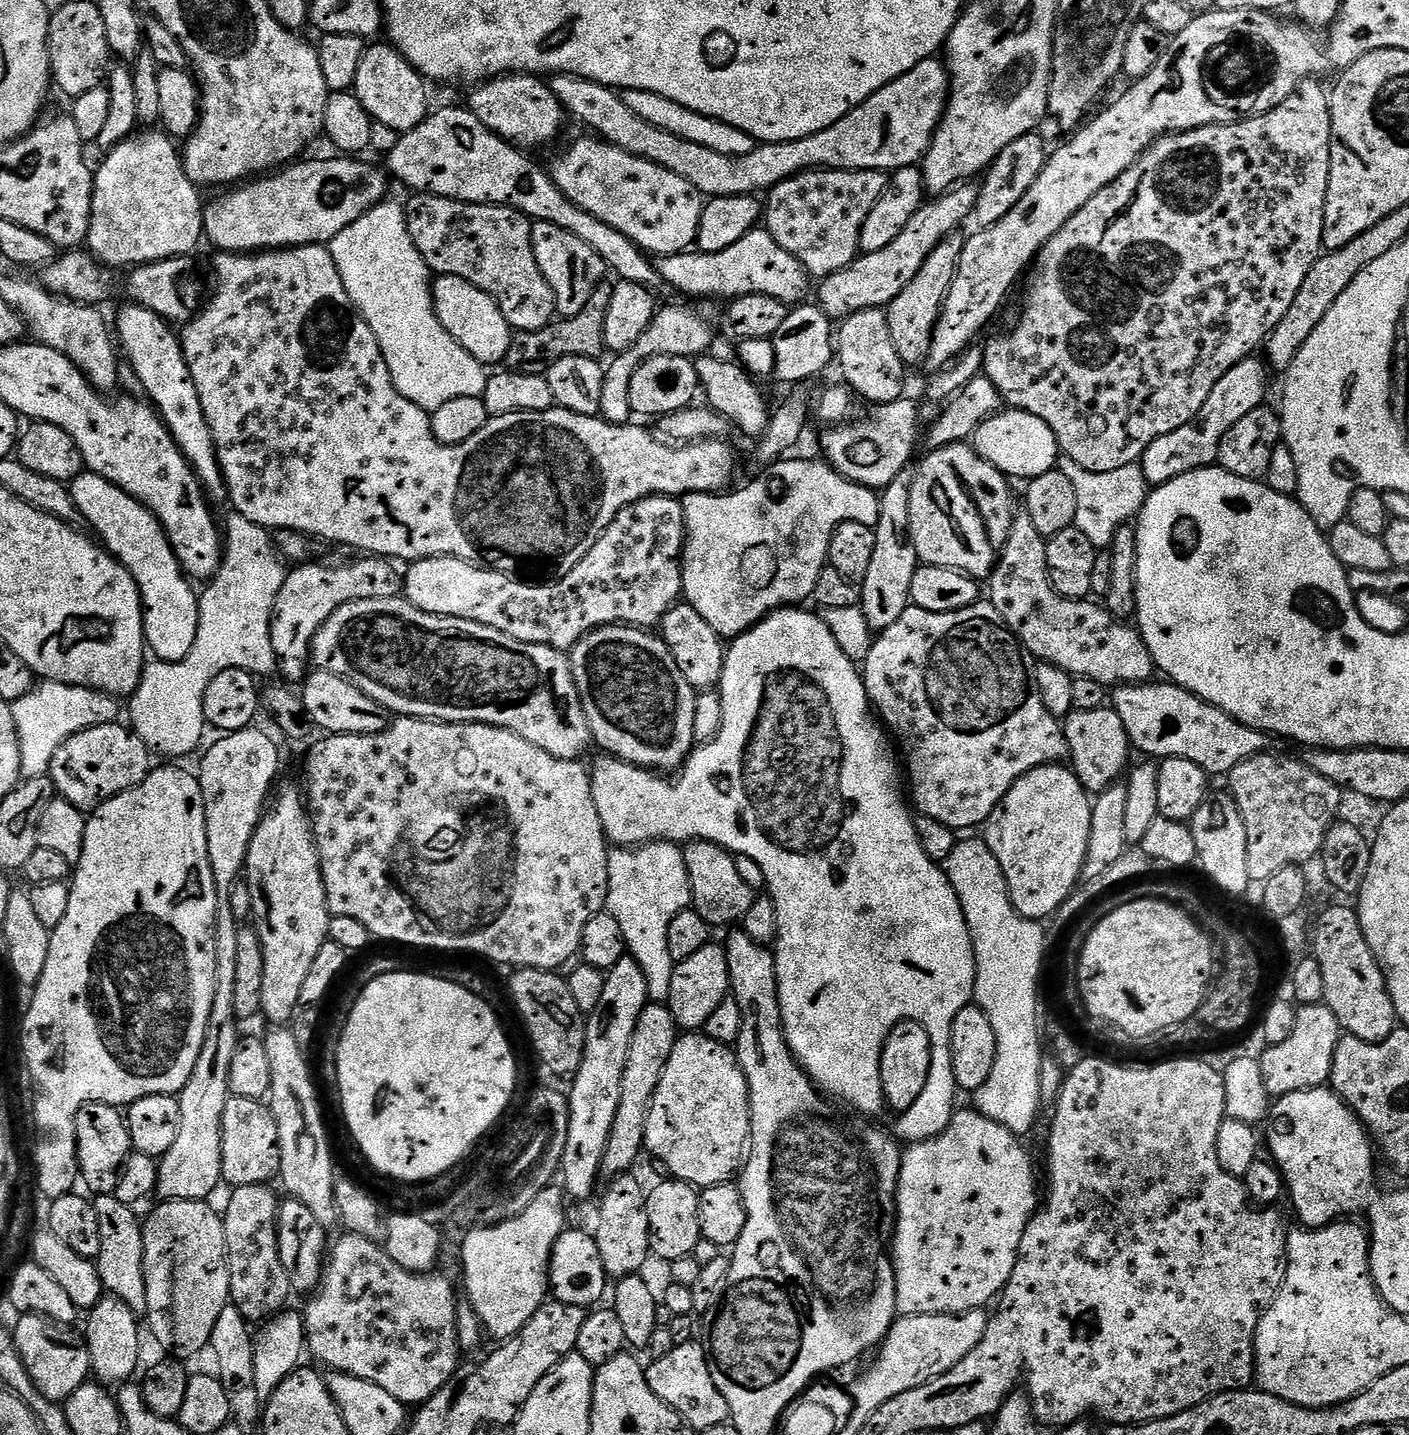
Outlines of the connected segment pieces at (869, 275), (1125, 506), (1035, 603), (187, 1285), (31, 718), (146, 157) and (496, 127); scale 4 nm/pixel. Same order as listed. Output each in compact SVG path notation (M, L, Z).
M965 182L952 189L947 194L937 195L929 199L906 222L906 230L885 246L882 250L874 250L874 254L861 254L856 261L834 274L823 277L820 284L820 300L818 306L833 322L845 320L850 314L858 314L858 310L870 310L871 308L887 309L889 304L914 282L918 270L922 270L922 262L934 254L934 246L942 242L952 232L961 231L964 223L976 211L976 203L980 197L980 189L975 183Z
M1061 455L1056 470L1065 474L1073 483L1074 494L1077 495L1074 526L1082 530L1082 534L1085 534L1098 550L1111 547L1112 540L1120 529L1139 515L1148 499L1150 485L1145 482L1145 475L1137 463L1122 466L1120 470L1096 472L1084 470L1069 456Z
M1023 510L1017 511L1012 518L1008 540L1004 543L1000 559L996 561L996 567L993 568L990 577L990 603L996 607L996 614L1004 627L1020 641L1023 651L1029 657L1037 656L1037 661L1058 666L1074 678L1094 678L1094 682L1102 682L1106 686L1149 683L1153 679L1152 672L1157 671L1157 666L1152 660L1150 650L1146 650L1146 642L1140 637L1139 631L1131 623L1117 620L1103 603L1071 600L1058 594L1058 590L1054 590L1054 586L1048 580L1047 545L1046 537L1038 534L1030 514Z
M166 1200L157 1203L144 1225L144 1273L146 1274L146 1302L148 1315L146 1328L165 1348L165 1353L176 1358L196 1356L209 1347L214 1322L218 1314L230 1304L230 1274L221 1213L210 1210L203 1200Z
M44 682L41 685L10 704L20 743L20 774L30 780L49 775L56 752L71 736L94 726L115 723L119 717L117 699L104 692L70 684Z
M144 130L144 133L139 136L139 134L133 135L131 138L122 141L119 145L112 148L111 151L107 153L108 156L104 161L100 164L100 169L97 167L94 172L94 187L92 189L92 217L90 218L90 230L88 231L88 238L86 241L87 251L91 252L93 256L96 257L97 260L102 264L107 264L109 268L113 270L119 270L119 268L124 268L123 270L131 270L133 268L139 268L142 264L153 264L154 262L158 262L159 260L169 260L170 258L174 258L175 256L186 256L192 253L195 253L195 248L199 246L200 240L202 244L202 237L204 236L204 209L206 207L205 201L200 201L200 195L202 195L201 189L192 181L188 175L186 174L186 170L184 169L184 162L181 156L181 153L178 151L178 148L175 148L173 137L165 134L160 130Z
M509 72L485 80L469 91L472 93L468 96L466 107L469 112L474 113L478 122L482 122L482 126L486 126L495 136L501 136L508 143L524 150L544 148L559 138L566 113L562 102L554 98L551 87L540 80L543 79L531 72Z

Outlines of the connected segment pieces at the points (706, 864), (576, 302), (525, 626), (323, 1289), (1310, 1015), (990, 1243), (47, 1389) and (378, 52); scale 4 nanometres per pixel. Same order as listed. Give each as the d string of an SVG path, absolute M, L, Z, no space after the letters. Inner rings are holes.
M709 840L691 841L683 845L682 851L686 870L690 874L691 907L713 929L724 928L727 924L739 925L746 910L754 906L757 893L746 886L742 874L738 874L736 856Z
M535 221L532 226L532 245L534 258L538 258L538 270L542 270L542 278L550 282L550 290L554 290L556 311L561 317L578 314L590 302L594 290L605 283L606 269L604 260L582 238L570 234L570 230L562 230L562 226L554 226L550 222Z
M647 496L623 508L614 518L614 522L610 522L610 526L602 534L602 538L598 538L594 550L590 550L590 554L586 554L586 558L582 558L582 562L578 562L578 566L574 566L574 570L570 570L570 574L566 574L558 581L525 582L523 580L517 580L515 576L507 576L506 574L495 572L489 568L482 568L479 564L471 564L470 562L459 560L453 556L435 556L434 558L426 558L425 560L413 560L407 565L408 572L406 568L406 571L403 573L403 595L415 608L422 610L426 614L438 614L439 616L449 616L450 618L462 618L470 622L478 622L482 626L490 626L502 634L510 634L510 638L518 638L518 642L545 644L551 648L571 650L583 636L587 635L588 632L595 631L596 628L606 628L611 624L627 624L630 628L652 630L655 629L655 624L657 627L663 621L664 615L681 599L684 590L684 583L682 582L682 574L684 573L682 567L684 534L683 503L675 496Z
M344 1234L341 1237L337 1244L335 1241L331 1245L330 1251L327 1253L326 1267L320 1287L309 1299L313 1300L305 1308L302 1308L307 1351L310 1356L312 1352L313 1358L317 1360L317 1362L315 1361L317 1365L325 1364L328 1370L332 1372L344 1372L348 1376L353 1376L359 1380L372 1382L374 1386L382 1386L382 1390L386 1390L386 1394L394 1394L394 1398L398 1398L398 1402L402 1402L405 1406L425 1404L431 1396L445 1391L449 1387L447 1384L451 1382L452 1375L455 1374L456 1367L460 1364L460 1355L462 1355L460 1339L458 1338L458 1326L456 1325L458 1299L456 1300L456 1292L452 1289L451 1282L444 1276L411 1272L402 1266L398 1266L398 1262L394 1262L394 1258L390 1258L390 1254L384 1251L377 1241L367 1240L361 1236L351 1234Z
M1305 1004L1297 1007L1290 1038L1286 1038L1286 1042L1267 1045L1263 1049L1265 1052L1258 1056L1269 1097L1279 1098L1302 1090L1325 1087L1332 1074L1334 1050L1338 1050L1341 1035L1338 1018L1334 1018L1334 1010L1330 1010L1327 1004Z
M958 1110L952 1115L950 1126L945 1132L938 1134L932 1140L924 1140L921 1144L908 1144L903 1149L900 1160L900 1181L896 1187L896 1231L890 1245L892 1269L896 1275L896 1310L900 1316L961 1316L963 1312L975 1308L987 1309L1004 1291L1006 1282L1014 1270L1014 1262L1018 1258L1018 1246L1022 1242L1022 1234L1038 1208L1036 1172L1032 1169L1032 1160L1028 1157L1027 1150L1020 1144L1023 1144L1021 1137L1006 1130L1006 1126L986 1118L978 1111Z
M24 1314L19 1319L16 1328L14 1327L14 1339L16 1352L20 1355L20 1361L24 1363L26 1374L30 1374L36 1389L48 1400L68 1400L70 1394L74 1394L74 1390L78 1390L78 1386L82 1386L89 1379L92 1363L87 1347L79 1343L63 1344L60 1341L61 1329L42 1316Z
M372 42L365 47L362 63L358 66L358 78L354 85L358 102L366 106L366 114L370 114L373 122L388 126L399 134L414 130L430 115L429 85L419 70L400 51L393 48L391 43L376 43L380 42Z

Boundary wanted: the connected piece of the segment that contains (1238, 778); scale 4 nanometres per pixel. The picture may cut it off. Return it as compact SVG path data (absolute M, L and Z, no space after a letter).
M1265 750L1260 755L1254 758L1246 758L1246 762L1238 762L1238 766L1234 766L1234 770L1229 772L1226 777L1227 791L1235 800L1238 810L1242 814L1242 822L1246 822L1246 866L1250 866L1250 878L1253 882L1265 882L1280 870L1286 867L1294 867L1296 865L1308 866L1308 863L1315 861L1319 857L1322 846L1326 842L1326 834L1330 830L1330 826L1337 823L1340 812L1340 796L1342 797L1341 789L1336 787L1334 782L1330 782L1326 778L1322 778L1322 774L1318 774L1314 770L1310 770L1310 766L1306 766L1303 759L1292 756L1275 756L1272 750Z

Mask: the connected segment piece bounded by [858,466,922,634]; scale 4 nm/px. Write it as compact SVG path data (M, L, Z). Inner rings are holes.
M910 466L890 482L879 493L880 513L875 524L874 555L870 558L870 566L866 570L866 578L858 585L860 602L858 607L866 614L866 622L870 622L873 633L885 632L912 604L910 585L914 582L916 569L922 561L912 545L910 530L910 490L916 477L916 468Z

